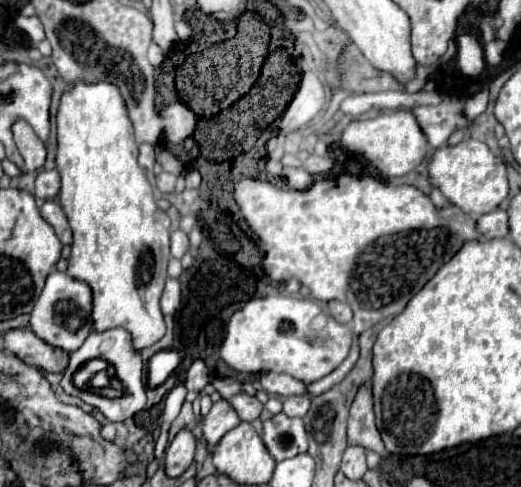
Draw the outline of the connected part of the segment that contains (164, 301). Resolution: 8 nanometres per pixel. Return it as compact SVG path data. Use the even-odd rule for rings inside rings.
M168 279L160 299L160 309L164 315L168 315L168 313L174 313L178 305L180 305L180 283L178 279Z

